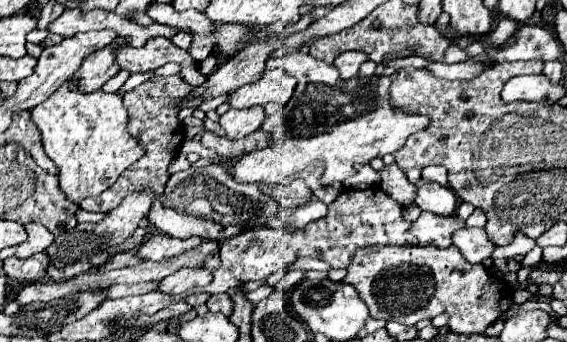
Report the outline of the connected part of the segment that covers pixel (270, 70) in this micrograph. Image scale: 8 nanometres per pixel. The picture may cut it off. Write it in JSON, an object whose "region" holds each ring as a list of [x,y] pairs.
{"region":[[[270,58],[266,62],[266,70],[264,76],[248,86],[242,86],[240,90],[232,92],[230,96],[230,106],[232,108],[250,108],[250,106],[266,106],[270,102],[276,102],[280,106],[284,106],[296,88],[296,78],[290,76],[284,68],[282,68],[282,60],[280,58]]]}

